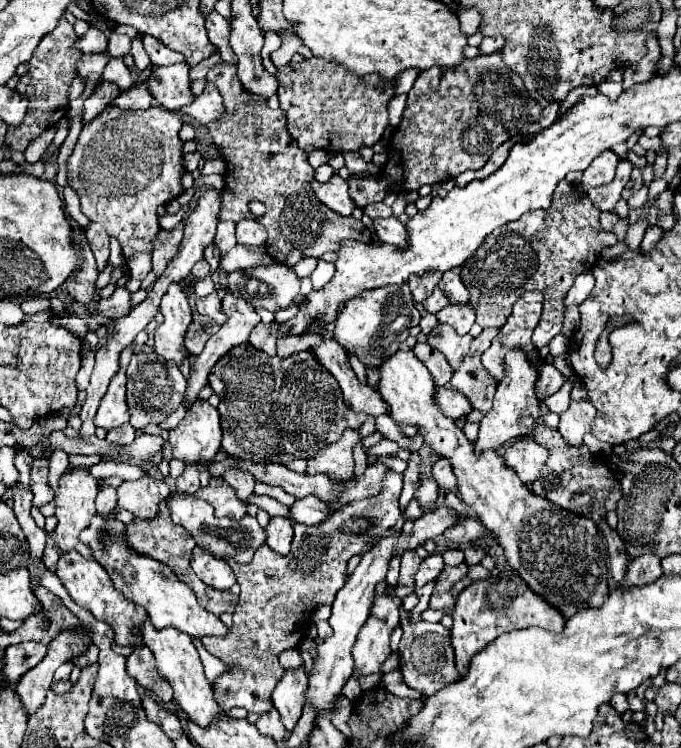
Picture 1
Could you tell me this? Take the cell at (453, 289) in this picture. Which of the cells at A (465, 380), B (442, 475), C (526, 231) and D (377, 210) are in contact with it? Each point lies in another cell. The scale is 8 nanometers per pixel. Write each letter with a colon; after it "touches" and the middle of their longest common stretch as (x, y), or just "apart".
A: apart
B: apart
C: touches (464, 283)
D: apart

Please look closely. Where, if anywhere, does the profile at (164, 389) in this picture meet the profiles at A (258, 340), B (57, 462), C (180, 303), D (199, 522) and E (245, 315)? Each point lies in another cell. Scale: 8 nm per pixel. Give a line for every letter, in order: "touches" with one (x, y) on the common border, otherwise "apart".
A: apart
B: apart
C: touches (165, 358)
D: apart
E: touches (179, 406)

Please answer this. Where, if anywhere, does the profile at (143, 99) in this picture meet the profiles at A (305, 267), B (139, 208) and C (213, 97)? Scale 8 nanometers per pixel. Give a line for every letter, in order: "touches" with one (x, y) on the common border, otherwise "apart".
A: apart
B: touches (118, 106)
C: apart

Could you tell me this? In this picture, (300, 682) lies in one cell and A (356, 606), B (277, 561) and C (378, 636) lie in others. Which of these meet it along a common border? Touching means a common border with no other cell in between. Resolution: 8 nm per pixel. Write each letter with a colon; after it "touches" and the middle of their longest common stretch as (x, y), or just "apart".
A: touches (305, 690)
B: touches (275, 688)
C: apart

